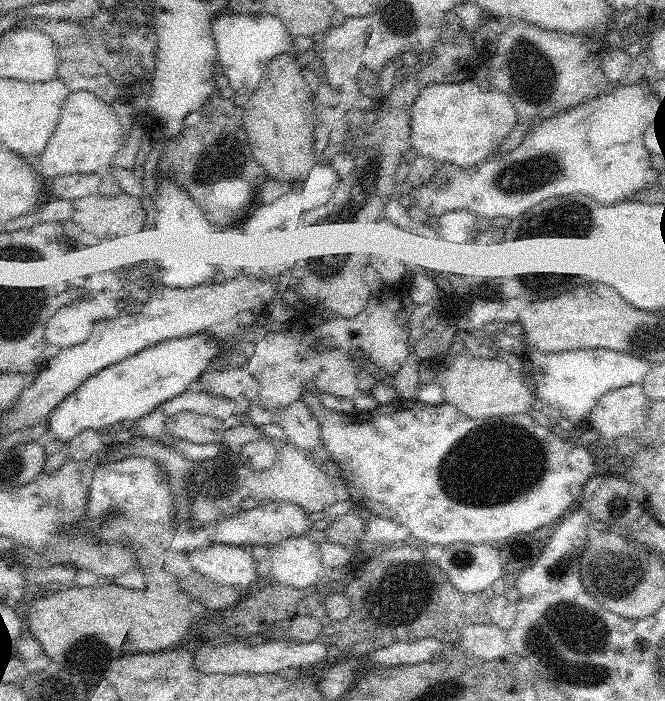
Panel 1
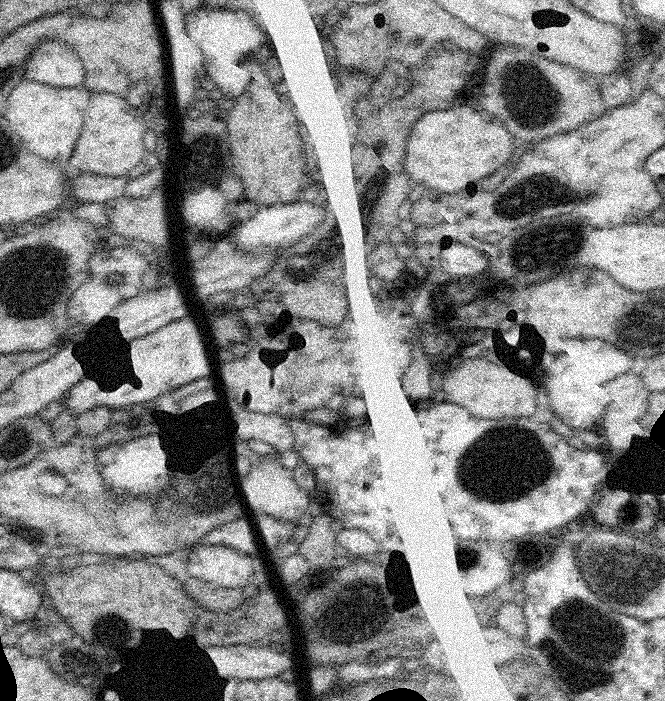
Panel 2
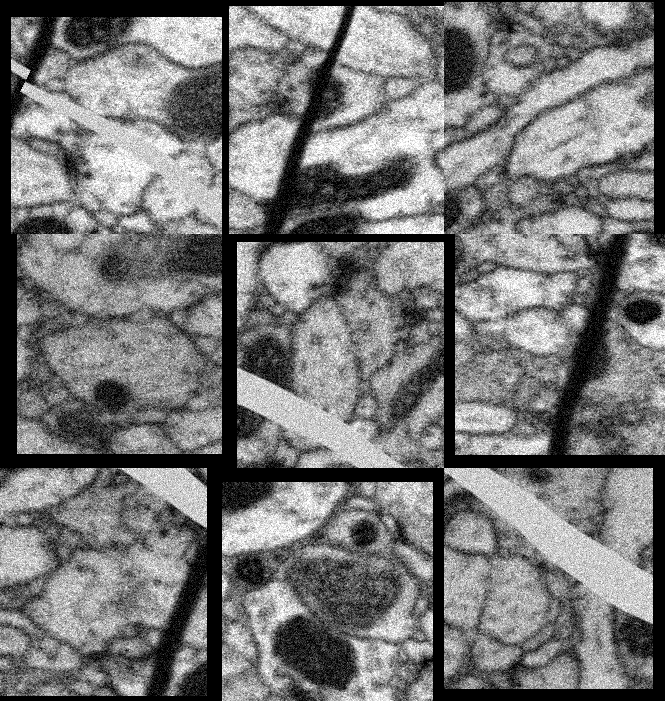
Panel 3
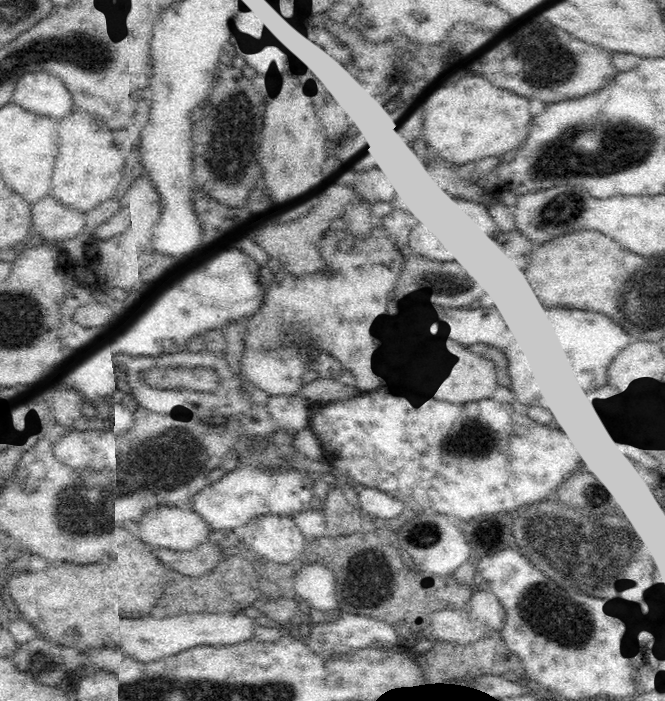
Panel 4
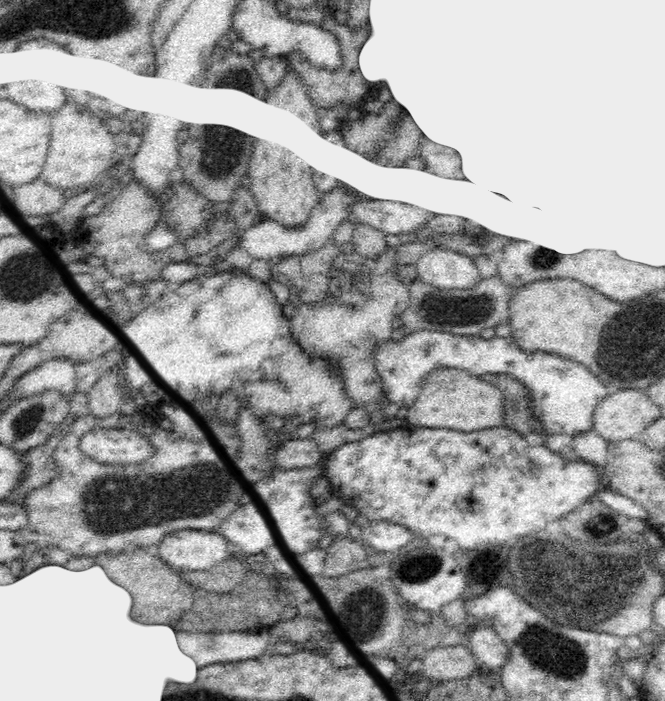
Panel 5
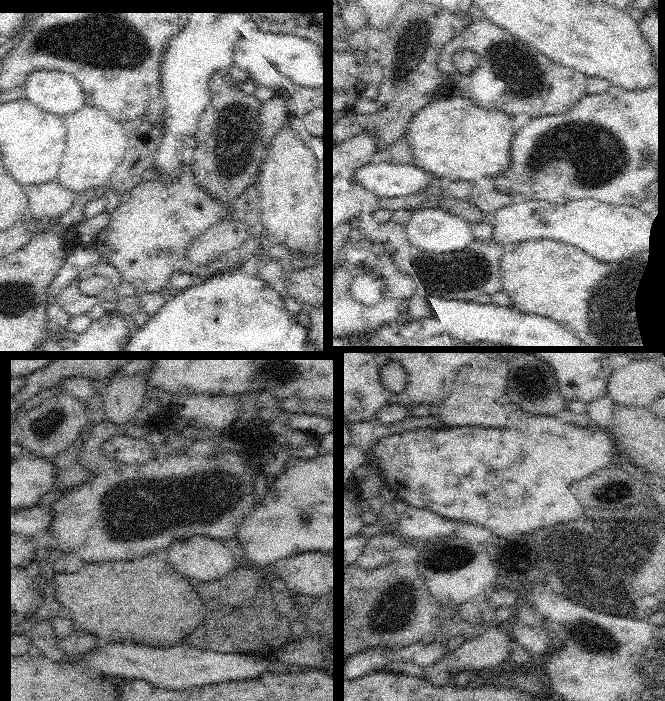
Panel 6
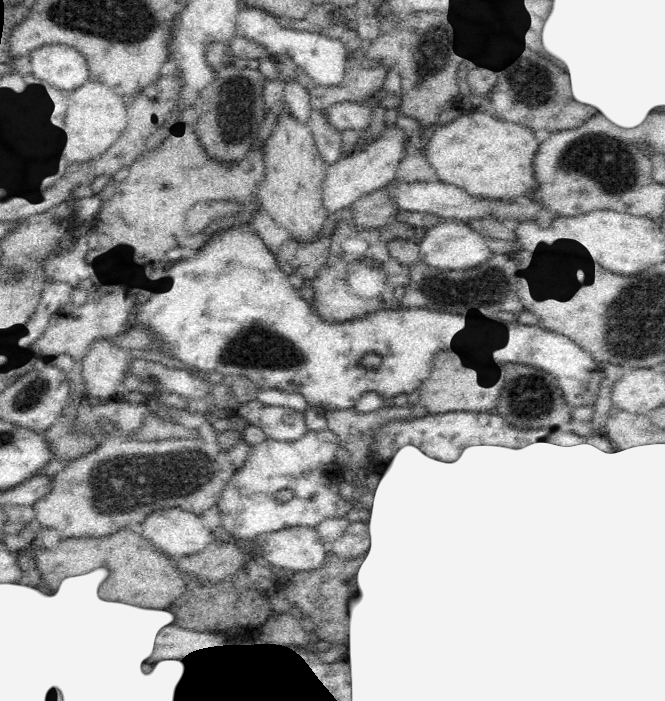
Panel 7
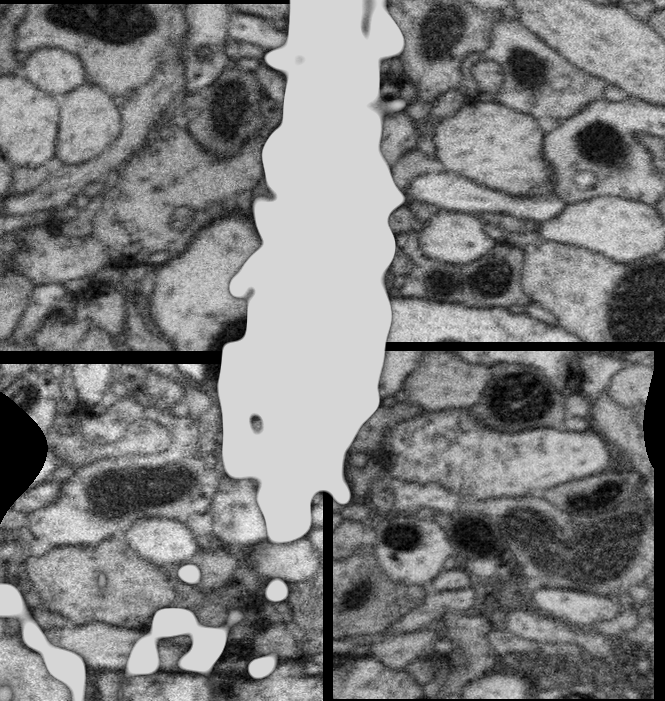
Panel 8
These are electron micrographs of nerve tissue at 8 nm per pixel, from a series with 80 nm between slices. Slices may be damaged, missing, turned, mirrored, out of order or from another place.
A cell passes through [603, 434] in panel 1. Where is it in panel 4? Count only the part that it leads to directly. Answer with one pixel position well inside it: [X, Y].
[640, 371]

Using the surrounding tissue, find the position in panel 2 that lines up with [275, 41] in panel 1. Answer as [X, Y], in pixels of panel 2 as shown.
[244, 35]

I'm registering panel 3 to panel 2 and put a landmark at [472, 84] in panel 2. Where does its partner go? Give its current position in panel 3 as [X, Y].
[281, 92]

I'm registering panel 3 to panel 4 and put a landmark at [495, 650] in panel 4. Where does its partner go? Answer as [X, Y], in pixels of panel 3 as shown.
[252, 683]

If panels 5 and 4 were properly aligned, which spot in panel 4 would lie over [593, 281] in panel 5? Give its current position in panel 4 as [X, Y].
[613, 228]

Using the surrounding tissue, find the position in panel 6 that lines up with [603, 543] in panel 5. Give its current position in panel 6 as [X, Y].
[617, 510]

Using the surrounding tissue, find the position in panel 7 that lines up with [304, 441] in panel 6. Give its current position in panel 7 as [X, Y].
[284, 419]

